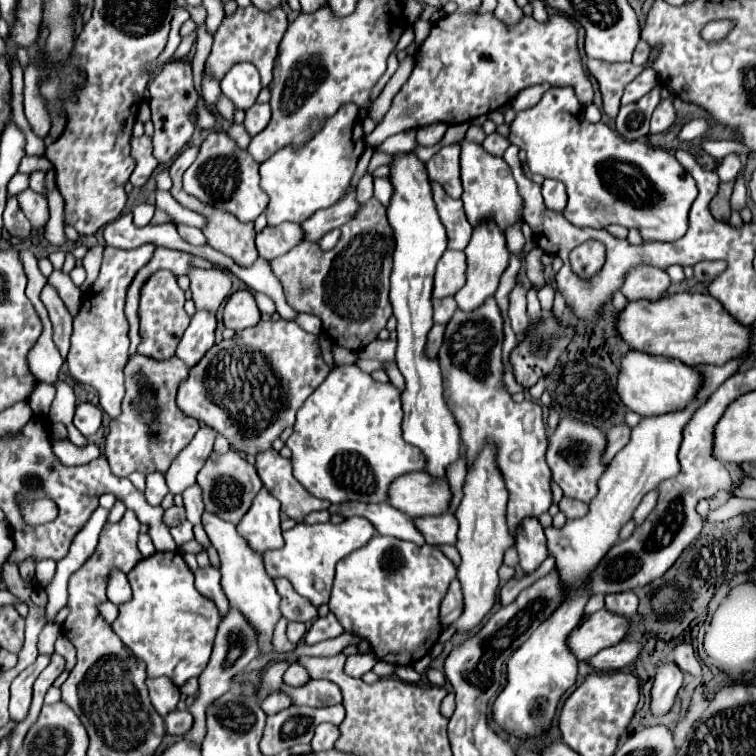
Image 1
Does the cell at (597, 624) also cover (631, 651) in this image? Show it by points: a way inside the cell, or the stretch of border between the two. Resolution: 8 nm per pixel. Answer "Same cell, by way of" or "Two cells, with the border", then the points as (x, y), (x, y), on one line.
Two cells, with the border (585, 662), (585, 660), (593, 657), (602, 649), (625, 640)

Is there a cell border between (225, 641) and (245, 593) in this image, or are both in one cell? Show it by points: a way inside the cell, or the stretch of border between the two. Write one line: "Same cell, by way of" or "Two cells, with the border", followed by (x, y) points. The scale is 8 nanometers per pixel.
Two cells, with the border (229, 606), (236, 606), (259, 633), (260, 655)

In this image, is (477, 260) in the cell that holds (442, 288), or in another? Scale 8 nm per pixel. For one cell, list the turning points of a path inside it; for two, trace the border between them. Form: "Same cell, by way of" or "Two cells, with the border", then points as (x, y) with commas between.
Two cells, with the border (454, 296), (465, 285), (467, 261), (465, 260), (464, 250)

